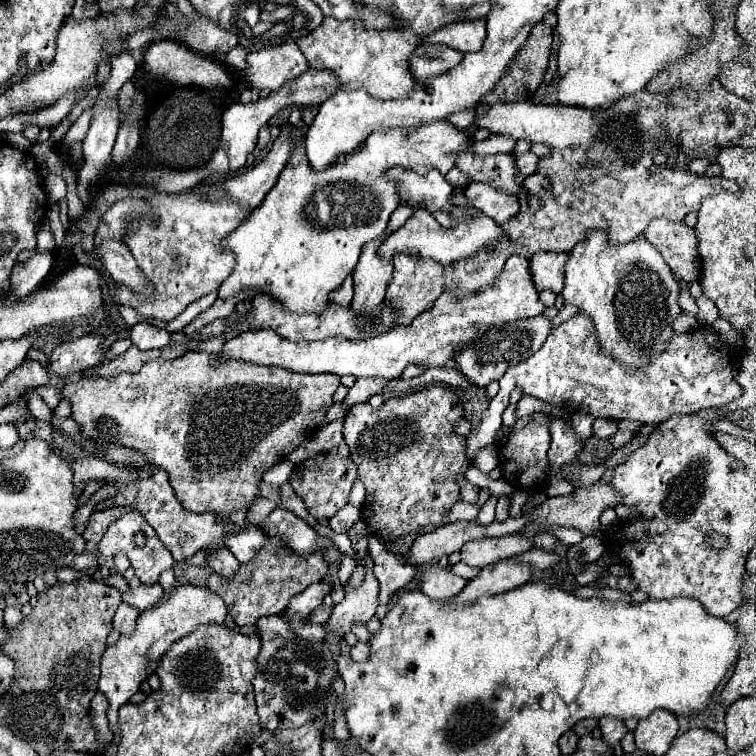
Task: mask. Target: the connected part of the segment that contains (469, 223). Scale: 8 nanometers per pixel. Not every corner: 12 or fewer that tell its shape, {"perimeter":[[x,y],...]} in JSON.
{"perimeter":[[455,207],[443,229],[417,209],[379,255],[431,257],[441,265],[505,237],[493,219]]}

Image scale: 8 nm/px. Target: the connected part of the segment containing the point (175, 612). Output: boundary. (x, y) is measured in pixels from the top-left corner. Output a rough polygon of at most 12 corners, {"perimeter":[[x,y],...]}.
{"perimeter":[[175,587],[143,611],[101,659],[118,745],[119,709],[151,661],[197,625],[223,625],[227,607],[205,587]]}

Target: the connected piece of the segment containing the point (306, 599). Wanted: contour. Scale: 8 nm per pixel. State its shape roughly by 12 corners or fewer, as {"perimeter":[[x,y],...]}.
{"perimeter":[[325,581],[295,595],[283,621],[301,639],[323,641],[325,627],[309,615],[331,587]]}

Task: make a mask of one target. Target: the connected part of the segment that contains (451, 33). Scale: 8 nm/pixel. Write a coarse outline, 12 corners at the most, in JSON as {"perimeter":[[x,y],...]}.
{"perimeter":[[485,21],[449,23],[421,43],[443,43],[461,53],[479,51]]}

